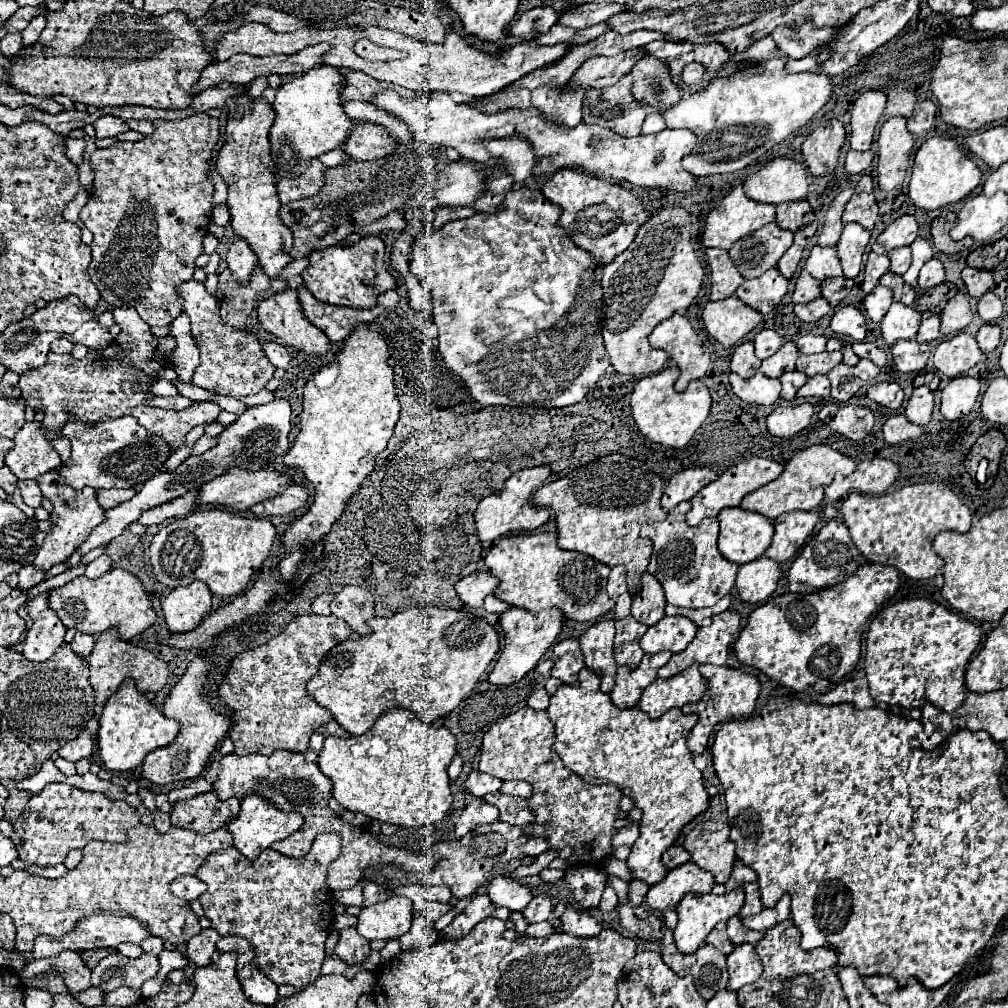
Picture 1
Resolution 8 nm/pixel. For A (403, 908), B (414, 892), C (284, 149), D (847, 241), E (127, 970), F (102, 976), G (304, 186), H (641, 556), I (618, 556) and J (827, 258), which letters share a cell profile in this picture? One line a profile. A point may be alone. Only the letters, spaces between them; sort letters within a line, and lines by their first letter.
A
B
C
D
E F
G
H I
J

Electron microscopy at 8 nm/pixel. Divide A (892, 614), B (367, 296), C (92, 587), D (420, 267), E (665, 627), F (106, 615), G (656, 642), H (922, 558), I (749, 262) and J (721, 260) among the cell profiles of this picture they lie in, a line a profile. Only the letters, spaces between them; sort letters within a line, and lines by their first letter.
A
B
C F
D
E G
H
I
J

